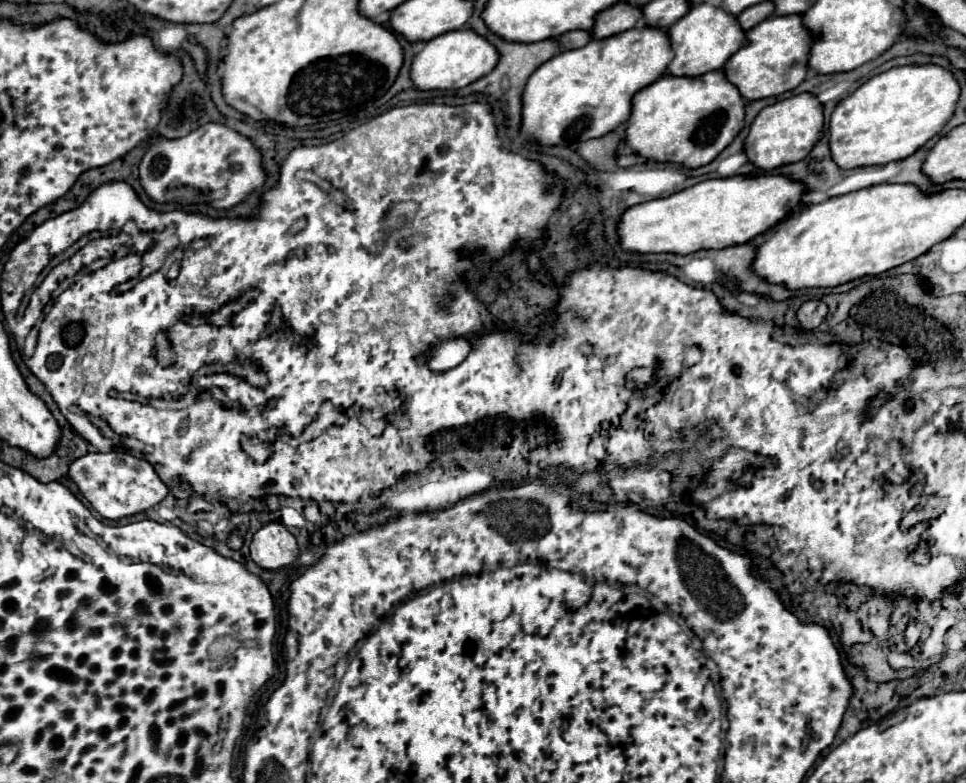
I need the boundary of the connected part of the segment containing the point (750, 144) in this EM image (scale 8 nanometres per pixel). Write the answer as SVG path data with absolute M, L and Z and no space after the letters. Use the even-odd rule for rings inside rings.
M793 95L789 99L783 99L775 105L765 107L755 121L749 127L749 135L745 137L743 151L747 155L747 161L761 171L769 173L781 165L797 163L809 155L813 145L819 141L823 129L823 107L821 103L809 95Z

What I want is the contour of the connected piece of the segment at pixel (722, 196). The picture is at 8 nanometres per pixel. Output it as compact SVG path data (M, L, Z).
M739 175L701 181L669 197L629 207L617 221L619 247L625 253L689 255L701 249L725 249L749 243L787 217L799 205L801 193L803 185L793 183L783 175Z

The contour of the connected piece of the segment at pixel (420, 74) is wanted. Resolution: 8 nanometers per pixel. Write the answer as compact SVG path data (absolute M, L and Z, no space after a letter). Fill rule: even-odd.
M459 29L427 41L425 47L413 57L409 77L419 91L455 91L491 73L495 63L497 53L483 37L475 35L471 29Z

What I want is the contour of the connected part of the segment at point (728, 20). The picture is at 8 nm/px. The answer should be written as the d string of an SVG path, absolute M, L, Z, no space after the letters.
M709 3L693 5L667 29L667 37L675 53L675 59L667 65L667 75L673 77L697 77L709 71L717 71L745 43L745 31L737 25L737 17Z

